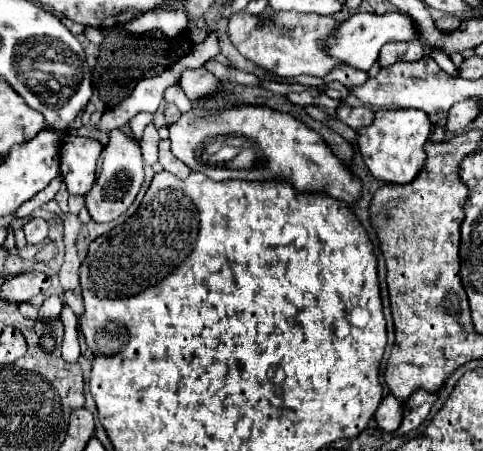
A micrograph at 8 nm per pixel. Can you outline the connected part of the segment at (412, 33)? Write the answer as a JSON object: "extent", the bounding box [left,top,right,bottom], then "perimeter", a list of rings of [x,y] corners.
{"extent":[322,12,418,70],"perimeter":[[[358,12],[354,14],[350,20],[346,20],[344,24],[340,24],[322,44],[324,52],[334,58],[340,60],[342,64],[354,66],[358,70],[368,70],[376,58],[378,52],[384,44],[388,42],[400,42],[400,40],[416,40],[418,38],[418,30],[414,28],[414,24],[410,24],[410,20],[406,20],[406,16],[402,16],[400,12],[394,14],[384,14],[384,16],[376,16],[376,14],[366,14],[366,12]]]}

